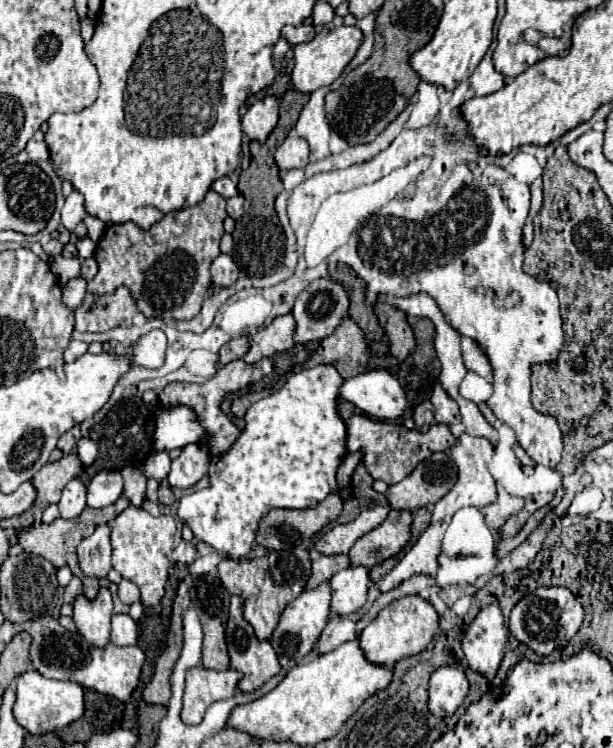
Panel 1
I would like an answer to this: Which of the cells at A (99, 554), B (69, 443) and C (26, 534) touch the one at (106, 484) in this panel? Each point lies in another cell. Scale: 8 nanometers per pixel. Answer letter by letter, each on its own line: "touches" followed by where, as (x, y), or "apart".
A: apart
B: apart
C: touches (107, 505)

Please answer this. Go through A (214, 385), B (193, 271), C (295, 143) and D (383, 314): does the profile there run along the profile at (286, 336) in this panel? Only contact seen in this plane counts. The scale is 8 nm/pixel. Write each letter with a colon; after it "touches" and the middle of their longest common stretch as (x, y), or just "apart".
A: touches (257, 361)
B: apart
C: apart
D: apart

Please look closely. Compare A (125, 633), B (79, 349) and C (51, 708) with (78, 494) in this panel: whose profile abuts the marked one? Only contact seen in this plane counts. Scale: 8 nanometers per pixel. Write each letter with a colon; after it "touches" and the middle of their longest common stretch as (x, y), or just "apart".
A: apart
B: apart
C: apart

